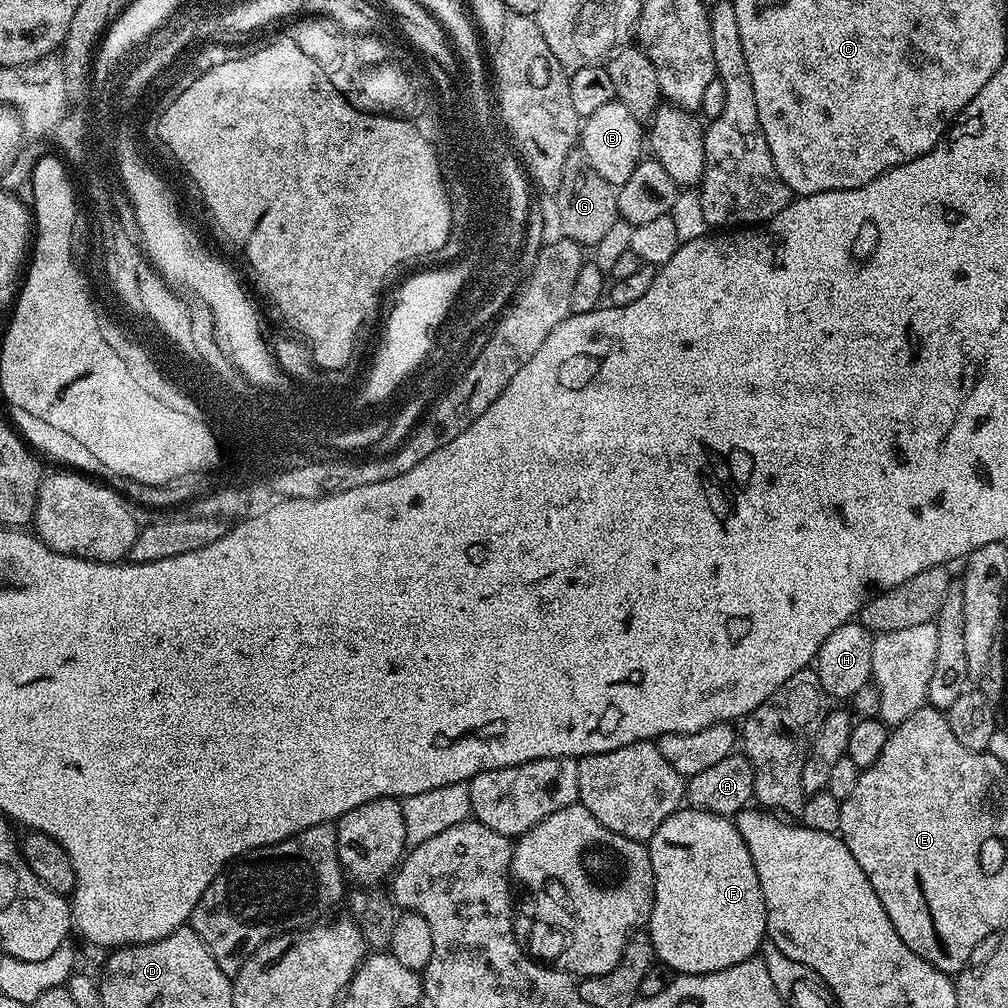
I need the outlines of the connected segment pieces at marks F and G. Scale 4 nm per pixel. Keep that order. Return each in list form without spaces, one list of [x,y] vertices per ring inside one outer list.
[[[681,806],[666,818],[666,822],[662,822],[662,826],[658,826],[658,830],[654,830],[646,847],[656,879],[654,906],[646,917],[646,931],[652,939],[659,963],[682,976],[710,974],[738,966],[738,962],[753,959],[761,951],[768,934],[766,902],[762,898],[758,870],[754,870],[754,858],[750,858],[750,850],[746,842],[742,842],[742,834],[738,834],[729,817]]]
[[[573,150],[566,158],[564,180],[555,189],[556,220],[560,223],[559,235],[581,246],[595,246],[609,232],[610,226],[620,219],[617,189],[598,170],[594,170],[584,159],[583,152]]]

